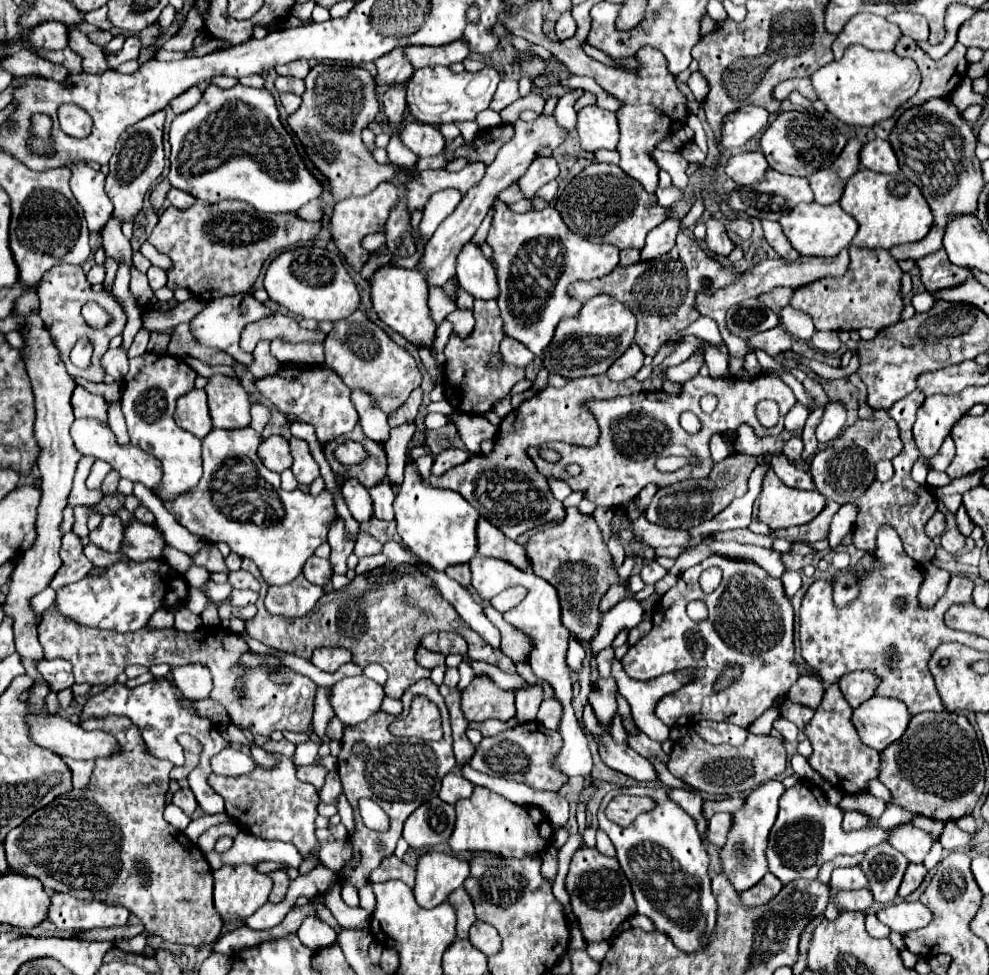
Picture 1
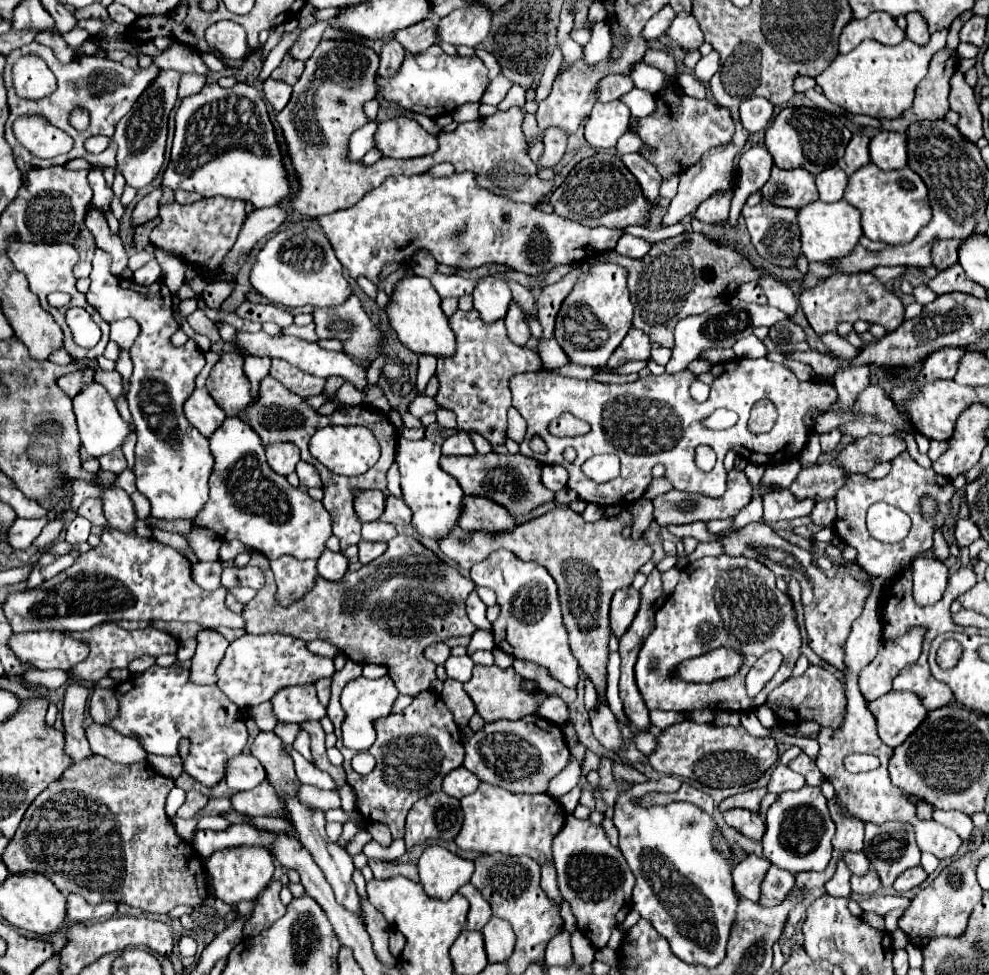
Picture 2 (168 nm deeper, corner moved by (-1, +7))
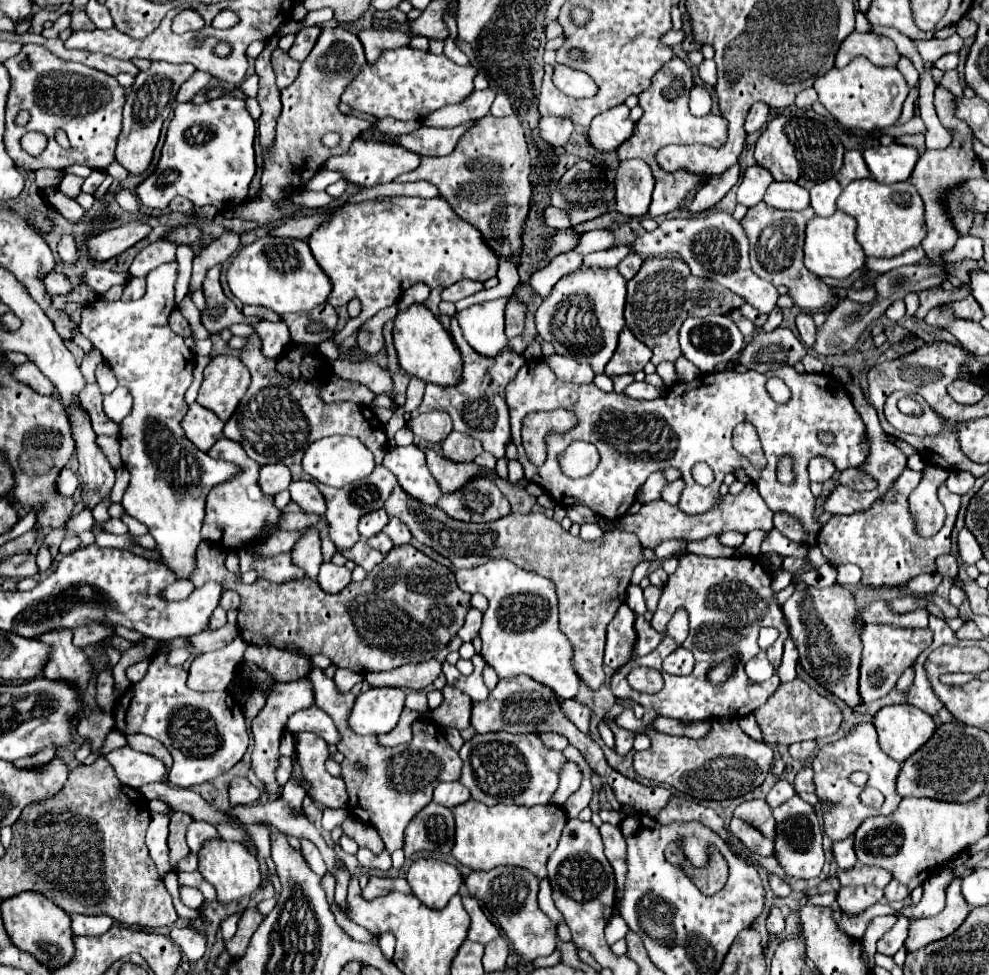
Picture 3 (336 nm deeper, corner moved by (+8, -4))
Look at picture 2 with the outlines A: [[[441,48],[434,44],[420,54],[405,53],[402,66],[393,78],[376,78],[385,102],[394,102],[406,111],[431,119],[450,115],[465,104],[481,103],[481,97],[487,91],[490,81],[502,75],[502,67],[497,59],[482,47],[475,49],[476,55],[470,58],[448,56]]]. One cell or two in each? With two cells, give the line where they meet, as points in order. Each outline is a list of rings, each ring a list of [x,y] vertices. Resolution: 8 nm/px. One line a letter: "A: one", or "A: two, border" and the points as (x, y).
A: two, border (475, 55), (486, 67), (490, 80)

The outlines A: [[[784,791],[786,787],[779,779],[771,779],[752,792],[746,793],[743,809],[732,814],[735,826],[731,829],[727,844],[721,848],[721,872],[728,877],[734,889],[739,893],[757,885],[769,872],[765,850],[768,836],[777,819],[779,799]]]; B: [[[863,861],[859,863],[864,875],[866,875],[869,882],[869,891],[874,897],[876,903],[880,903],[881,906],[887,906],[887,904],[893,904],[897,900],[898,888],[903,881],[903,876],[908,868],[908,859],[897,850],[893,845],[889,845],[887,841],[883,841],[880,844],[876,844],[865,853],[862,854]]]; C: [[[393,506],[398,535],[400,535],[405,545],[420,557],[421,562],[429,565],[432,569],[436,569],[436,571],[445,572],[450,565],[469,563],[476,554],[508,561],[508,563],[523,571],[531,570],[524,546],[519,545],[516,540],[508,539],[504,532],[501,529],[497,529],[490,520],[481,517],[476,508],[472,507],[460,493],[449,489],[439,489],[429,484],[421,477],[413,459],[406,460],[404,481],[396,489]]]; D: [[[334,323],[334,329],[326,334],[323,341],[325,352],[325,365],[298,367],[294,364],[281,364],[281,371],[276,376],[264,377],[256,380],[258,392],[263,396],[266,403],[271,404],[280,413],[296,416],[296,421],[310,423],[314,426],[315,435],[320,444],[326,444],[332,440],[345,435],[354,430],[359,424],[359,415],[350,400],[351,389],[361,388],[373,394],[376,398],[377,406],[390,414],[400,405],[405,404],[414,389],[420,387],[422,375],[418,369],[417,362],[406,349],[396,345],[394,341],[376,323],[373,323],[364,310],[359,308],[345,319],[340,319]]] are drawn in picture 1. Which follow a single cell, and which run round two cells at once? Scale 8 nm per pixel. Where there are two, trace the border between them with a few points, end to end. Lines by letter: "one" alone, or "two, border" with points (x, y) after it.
A: one
B: one
C: two, border (480, 516), (475, 522), (477, 553)
D: two, border (324, 367), (326, 366), (334, 371), (351, 388)

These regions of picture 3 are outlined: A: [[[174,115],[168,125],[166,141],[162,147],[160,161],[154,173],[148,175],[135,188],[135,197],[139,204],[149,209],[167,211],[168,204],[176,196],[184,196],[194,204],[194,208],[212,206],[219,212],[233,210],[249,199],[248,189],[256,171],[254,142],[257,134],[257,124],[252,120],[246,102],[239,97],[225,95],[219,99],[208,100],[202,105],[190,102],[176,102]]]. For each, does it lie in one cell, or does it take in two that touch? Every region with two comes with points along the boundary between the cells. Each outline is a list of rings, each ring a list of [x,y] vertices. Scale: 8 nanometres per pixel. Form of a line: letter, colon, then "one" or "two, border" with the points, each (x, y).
A: one

